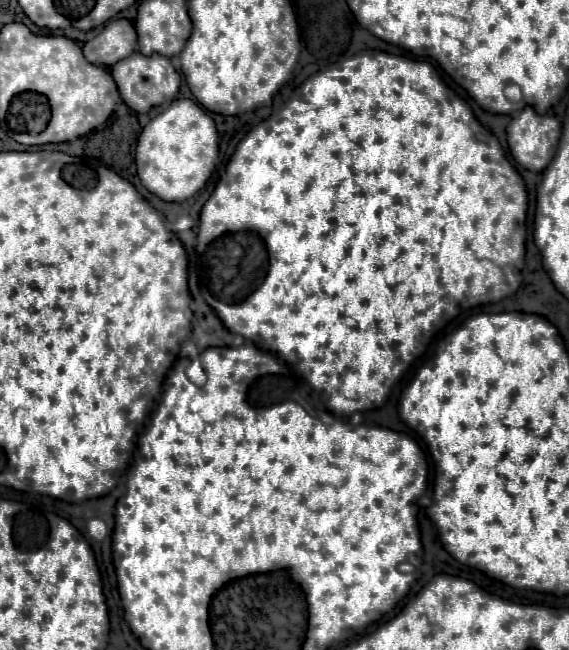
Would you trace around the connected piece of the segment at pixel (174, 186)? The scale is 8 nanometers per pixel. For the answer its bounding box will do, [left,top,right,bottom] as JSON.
[135,99,217,201]

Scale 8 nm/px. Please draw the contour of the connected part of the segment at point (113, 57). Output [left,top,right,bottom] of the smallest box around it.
[83,19,137,67]

